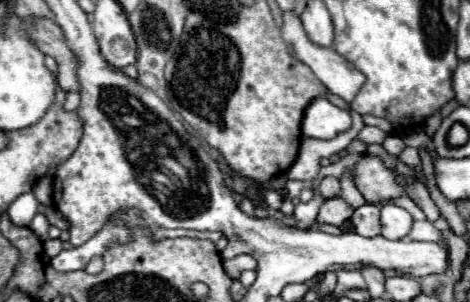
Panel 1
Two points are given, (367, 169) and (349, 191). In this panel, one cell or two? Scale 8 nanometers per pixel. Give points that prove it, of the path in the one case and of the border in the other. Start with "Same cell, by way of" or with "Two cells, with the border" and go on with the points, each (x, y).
Two cells, with the border (355, 181), (356, 188), (358, 188), (358, 190), (362, 193), (362, 196), (364, 196), (364, 198), (366, 199), (366, 203)

